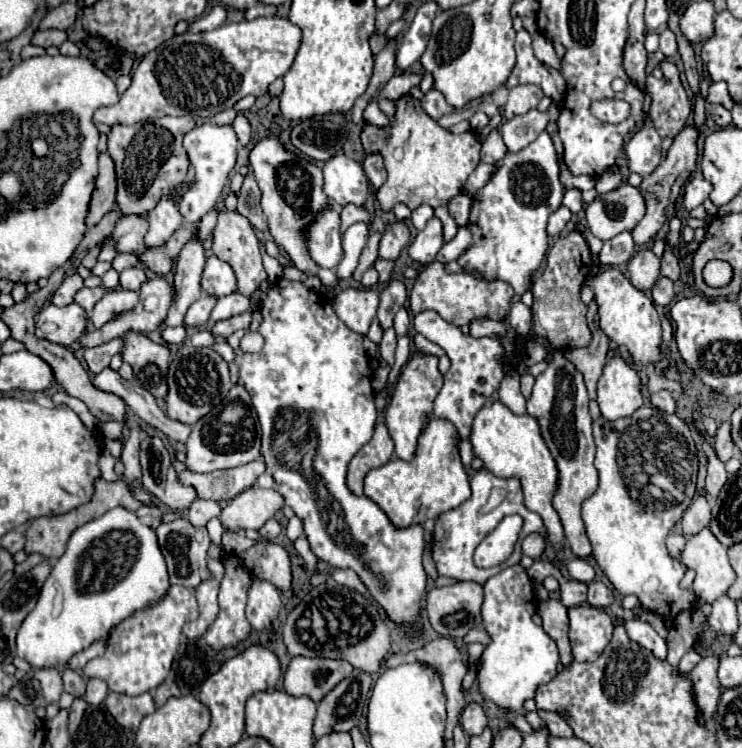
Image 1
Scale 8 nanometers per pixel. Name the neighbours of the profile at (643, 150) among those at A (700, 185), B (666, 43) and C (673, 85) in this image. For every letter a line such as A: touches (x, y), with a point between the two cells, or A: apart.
A: apart
B: apart
C: touches (656, 131)

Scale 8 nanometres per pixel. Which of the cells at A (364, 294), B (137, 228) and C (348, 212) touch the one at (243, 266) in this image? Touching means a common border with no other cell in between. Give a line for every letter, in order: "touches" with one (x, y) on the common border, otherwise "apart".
A: apart
B: apart
C: apart

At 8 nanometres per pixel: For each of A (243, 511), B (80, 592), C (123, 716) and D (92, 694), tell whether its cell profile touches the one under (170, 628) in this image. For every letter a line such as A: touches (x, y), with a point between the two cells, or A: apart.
A: apart
B: touches (137, 611)
C: touches (129, 695)
D: touches (101, 679)

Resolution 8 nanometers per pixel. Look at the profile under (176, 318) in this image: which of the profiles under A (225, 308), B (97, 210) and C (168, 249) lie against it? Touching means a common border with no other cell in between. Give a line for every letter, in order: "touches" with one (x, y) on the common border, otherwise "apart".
A: apart
B: apart
C: touches (180, 251)

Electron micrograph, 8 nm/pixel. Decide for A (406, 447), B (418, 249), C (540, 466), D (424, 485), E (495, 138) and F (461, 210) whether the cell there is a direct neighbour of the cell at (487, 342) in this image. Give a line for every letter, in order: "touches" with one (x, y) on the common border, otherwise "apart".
A: touches (437, 395)
B: apart
C: touches (475, 416)
D: touches (451, 423)
E: apart
F: apart

